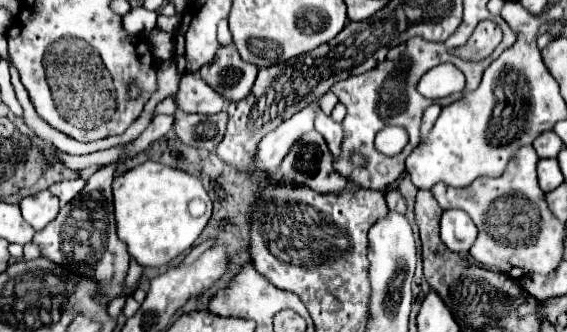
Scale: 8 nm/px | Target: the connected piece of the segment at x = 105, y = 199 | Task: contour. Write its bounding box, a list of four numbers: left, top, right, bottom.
[34,164,132,304]

